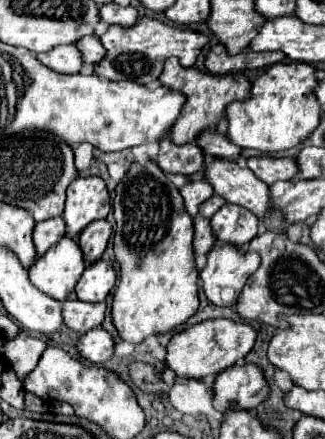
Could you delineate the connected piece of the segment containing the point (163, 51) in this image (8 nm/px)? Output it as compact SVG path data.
M142 18L130 28L110 26L106 34L100 36L102 46L106 48L106 58L94 66L94 74L106 80L134 80L138 84L156 82L164 70L164 62L170 56L180 58L184 68L194 66L200 50L208 44L208 36L184 28L184 26L170 26L156 18Z

